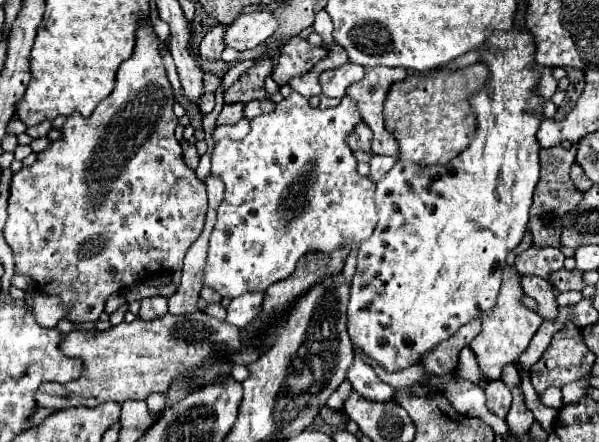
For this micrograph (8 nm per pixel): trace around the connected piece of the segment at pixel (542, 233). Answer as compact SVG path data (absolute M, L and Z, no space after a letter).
M560 145L556 147L548 147L548 149L540 149L540 181L534 189L534 203L532 203L532 209L530 209L530 231L532 231L532 237L534 237L534 245L538 247L546 247L546 245L552 245L552 247L558 247L558 239L560 239L560 219L572 209L576 207L576 203L580 203L582 199L582 193L576 191L576 187L572 185L568 173L570 173L570 167L574 163L574 155L576 155L576 149L564 149Z

